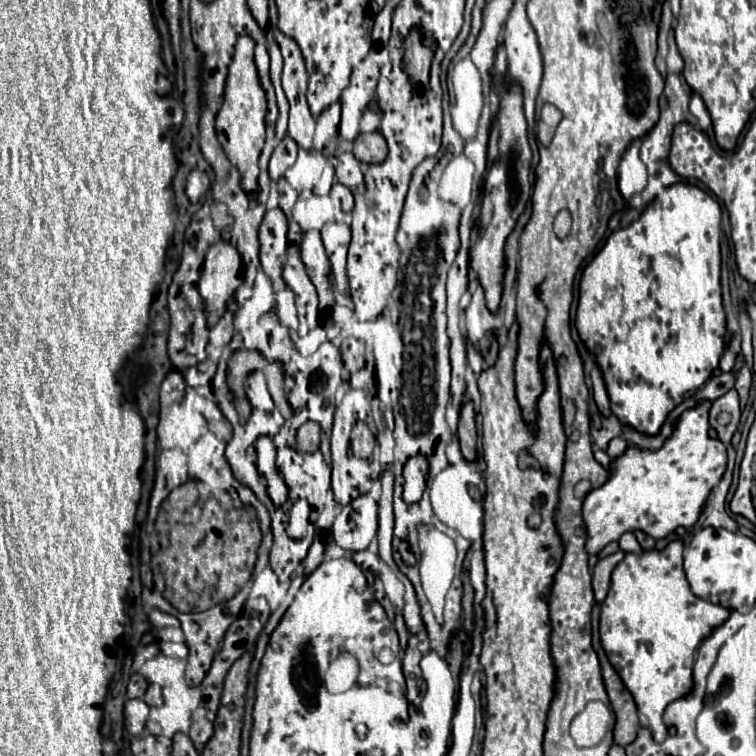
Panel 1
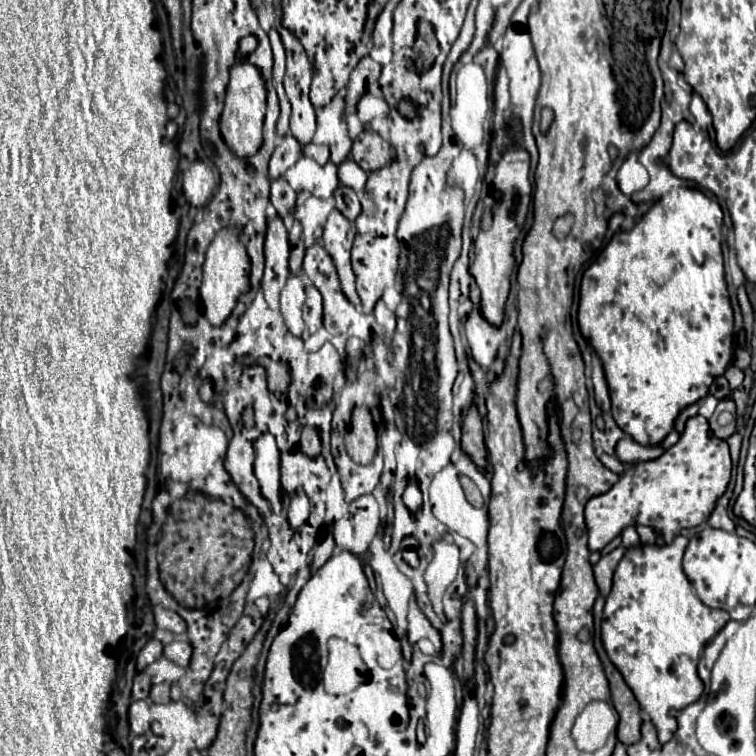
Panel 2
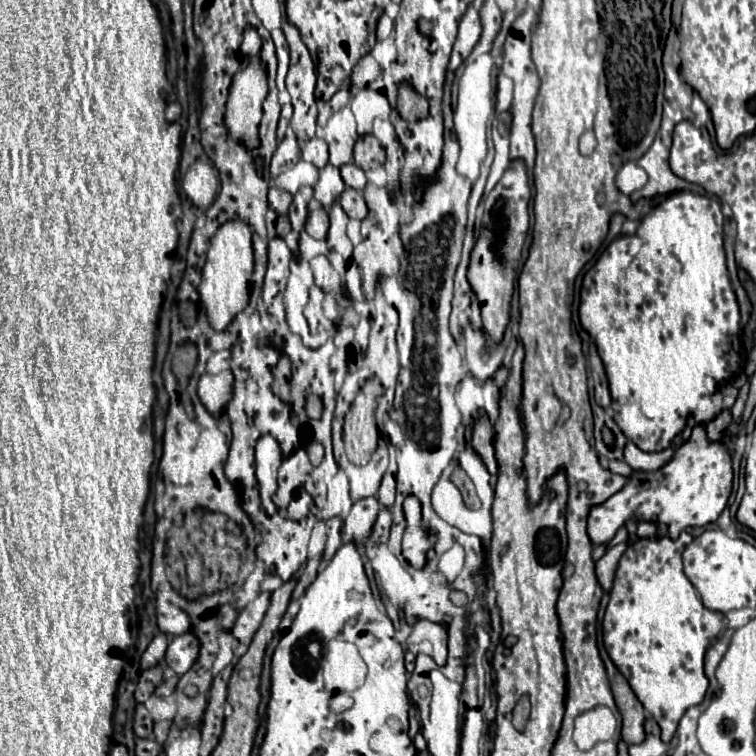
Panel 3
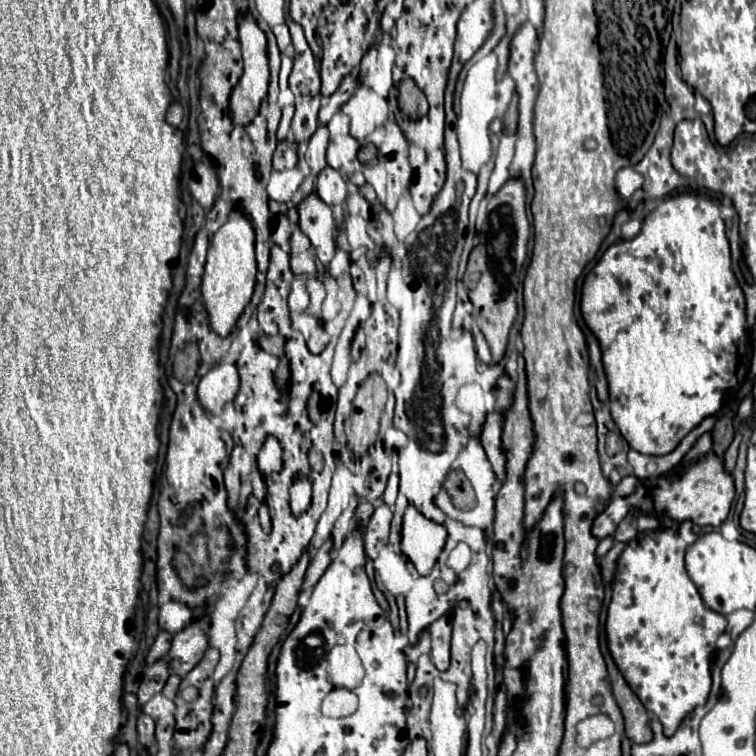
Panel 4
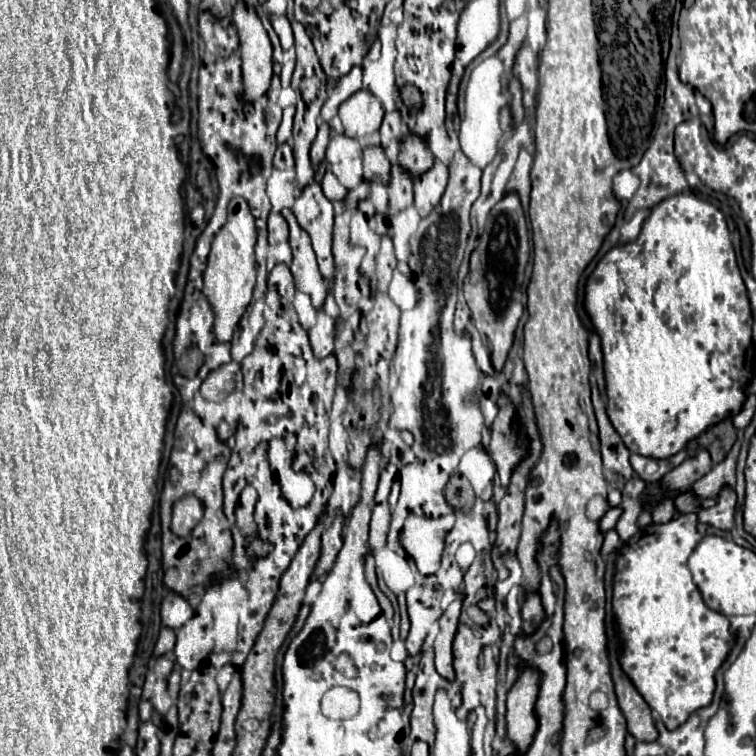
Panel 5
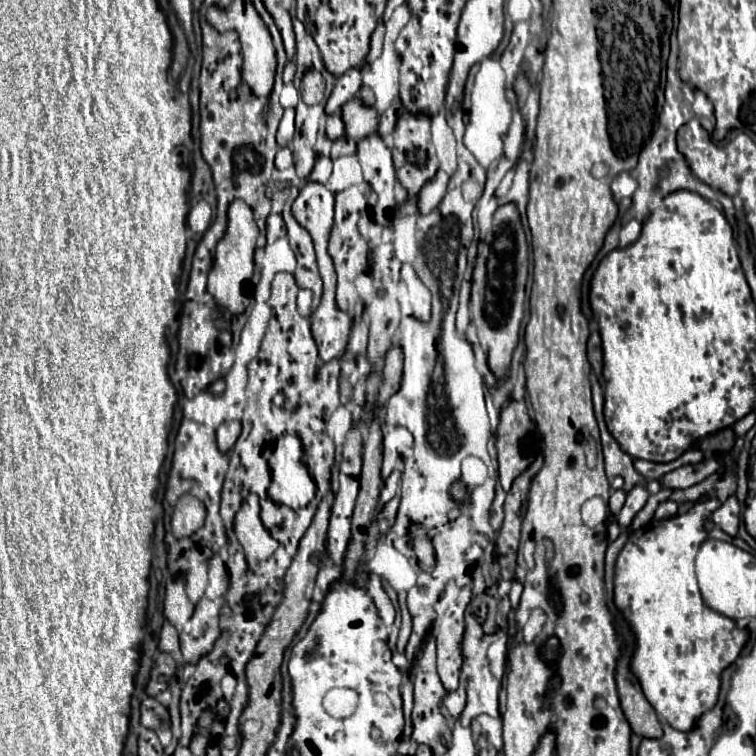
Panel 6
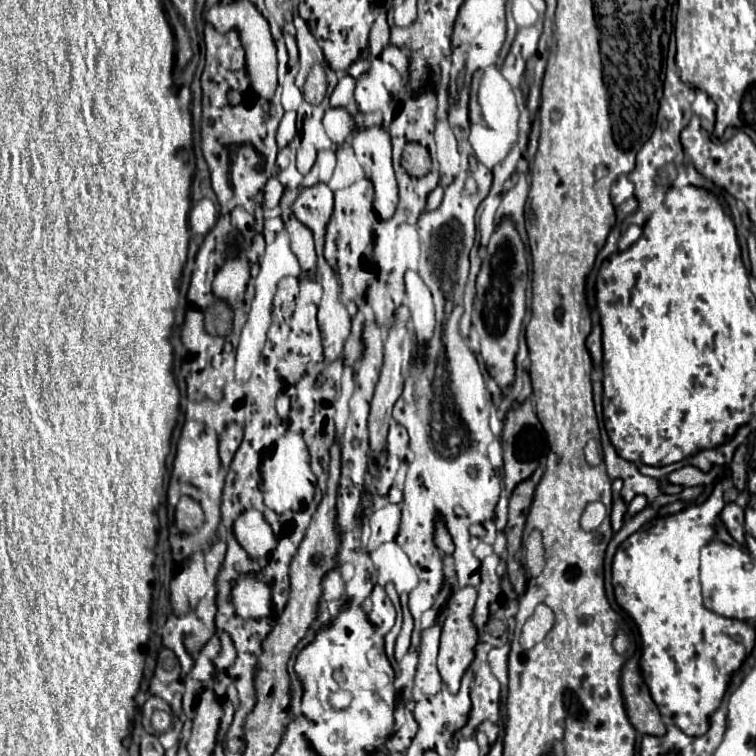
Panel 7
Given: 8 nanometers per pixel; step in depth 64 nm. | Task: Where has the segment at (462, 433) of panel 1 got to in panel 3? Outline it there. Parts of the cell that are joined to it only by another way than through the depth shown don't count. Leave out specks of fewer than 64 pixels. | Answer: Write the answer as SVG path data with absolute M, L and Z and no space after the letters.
M478 410L478 418L472 426L472 450L480 456L480 460L484 462L484 466L488 468L490 474L496 474L498 472L498 464L496 464L496 458L494 458L494 428L492 424L488 422L488 416L484 410Z

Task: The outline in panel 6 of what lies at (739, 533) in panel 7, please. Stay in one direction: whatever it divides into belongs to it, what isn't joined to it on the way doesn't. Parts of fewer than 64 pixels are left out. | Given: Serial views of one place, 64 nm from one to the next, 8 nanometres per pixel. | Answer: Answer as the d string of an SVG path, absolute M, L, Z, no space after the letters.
M728 496L726 502L710 514L710 518L716 526L720 526L726 534L736 536L738 534L738 524L740 524L740 504L736 500L736 496Z

